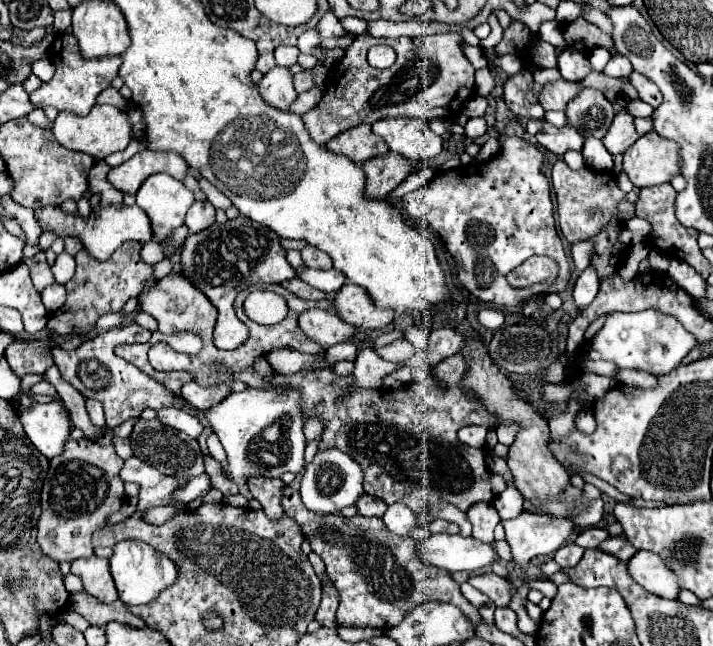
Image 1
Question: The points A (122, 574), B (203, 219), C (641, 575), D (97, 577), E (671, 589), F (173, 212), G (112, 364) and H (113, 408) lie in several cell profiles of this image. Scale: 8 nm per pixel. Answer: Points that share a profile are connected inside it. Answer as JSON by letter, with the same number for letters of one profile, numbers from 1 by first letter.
{"A":1,"B":2,"C":3,"D":4,"E":3,"F":5,"G":6,"H":6}

